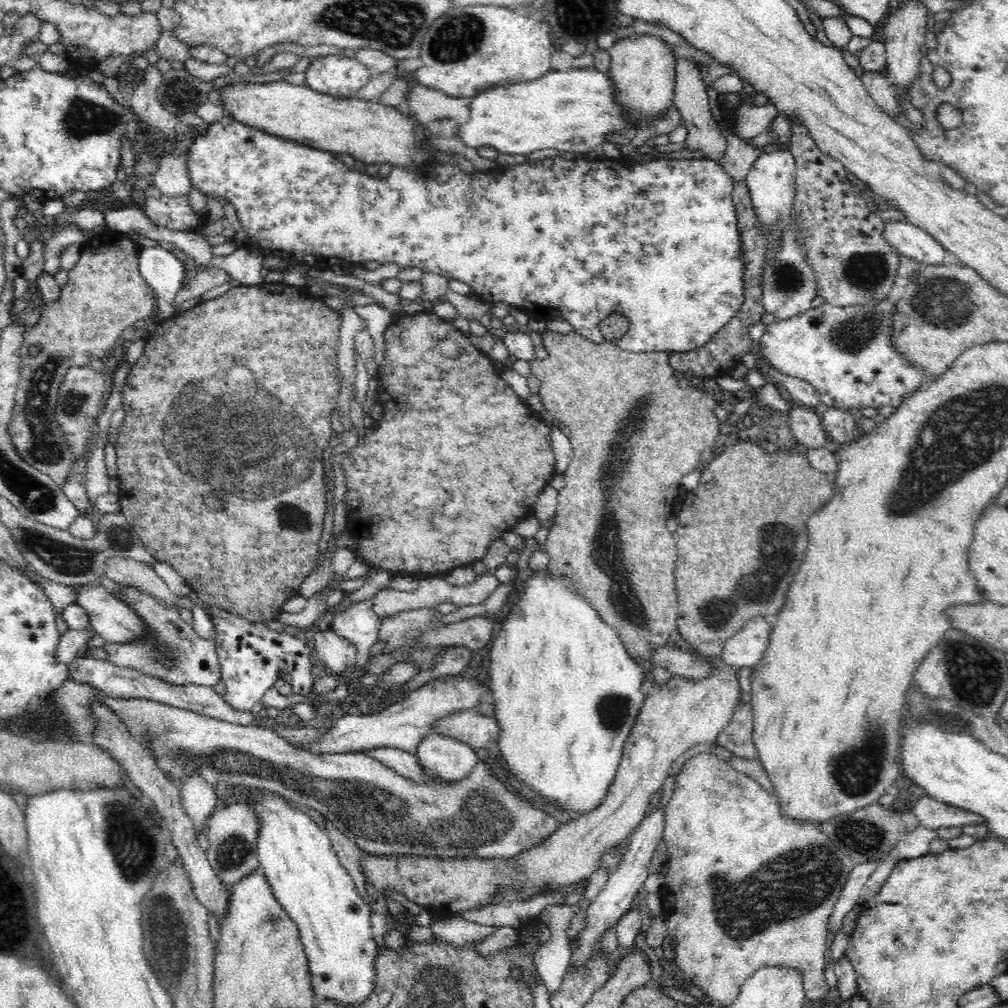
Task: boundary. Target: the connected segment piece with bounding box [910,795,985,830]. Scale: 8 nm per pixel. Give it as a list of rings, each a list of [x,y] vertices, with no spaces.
[[[928,795],[916,798],[910,810],[918,819],[919,826],[926,826],[933,830],[938,828],[964,827],[985,823],[985,818],[962,808],[940,802]]]

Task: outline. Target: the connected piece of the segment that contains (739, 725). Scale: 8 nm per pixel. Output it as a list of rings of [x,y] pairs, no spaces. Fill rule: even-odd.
[[[748,699],[739,702],[727,727],[717,736],[716,744],[744,759],[757,757],[753,741],[753,712]]]

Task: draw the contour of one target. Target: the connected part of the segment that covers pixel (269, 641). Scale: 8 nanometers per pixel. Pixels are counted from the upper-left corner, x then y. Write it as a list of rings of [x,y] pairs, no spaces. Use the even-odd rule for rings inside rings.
[[[211,607],[214,629],[216,629],[215,645],[217,655],[221,662],[221,677],[226,685],[226,694],[223,699],[231,704],[232,708],[240,712],[248,712],[256,702],[261,702],[262,696],[273,688],[274,683],[282,678],[285,673],[293,679],[293,693],[314,698],[313,708],[318,709],[324,705],[322,697],[316,697],[313,692],[314,678],[310,675],[312,662],[310,661],[310,649],[301,639],[292,633],[270,630],[266,623],[250,623],[240,615],[234,615],[230,611]]]

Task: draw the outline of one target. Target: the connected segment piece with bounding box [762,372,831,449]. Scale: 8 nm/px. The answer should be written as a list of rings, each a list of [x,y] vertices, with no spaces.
[[[762,372],[765,383],[773,383],[778,389],[784,400],[791,404],[791,410],[788,415],[788,423],[791,433],[800,445],[807,448],[822,448],[829,446],[831,443],[828,440],[825,429],[821,426],[820,418],[812,411],[811,408],[804,407],[802,404],[792,400],[792,395],[777,381],[770,378],[765,372]]]

